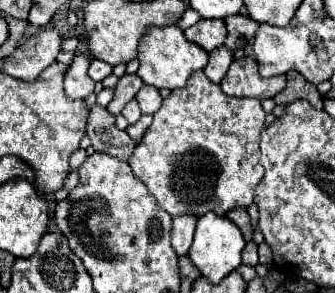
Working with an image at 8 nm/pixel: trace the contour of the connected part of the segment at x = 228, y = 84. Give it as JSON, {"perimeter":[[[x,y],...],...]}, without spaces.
{"perimeter":[[[240,58],[234,60],[220,82],[220,88],[238,98],[256,98],[266,100],[274,98],[278,92],[282,92],[286,86],[286,76],[274,76],[274,78],[260,78],[258,76],[258,64],[252,58]]]}

